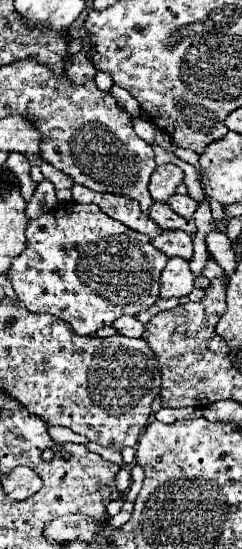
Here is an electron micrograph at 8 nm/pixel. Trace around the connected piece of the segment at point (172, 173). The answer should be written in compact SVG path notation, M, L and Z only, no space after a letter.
M162 164L162 166L156 166L156 170L152 172L148 190L154 200L166 202L166 198L170 198L170 194L174 194L176 186L182 180L184 180L184 172L176 164Z

